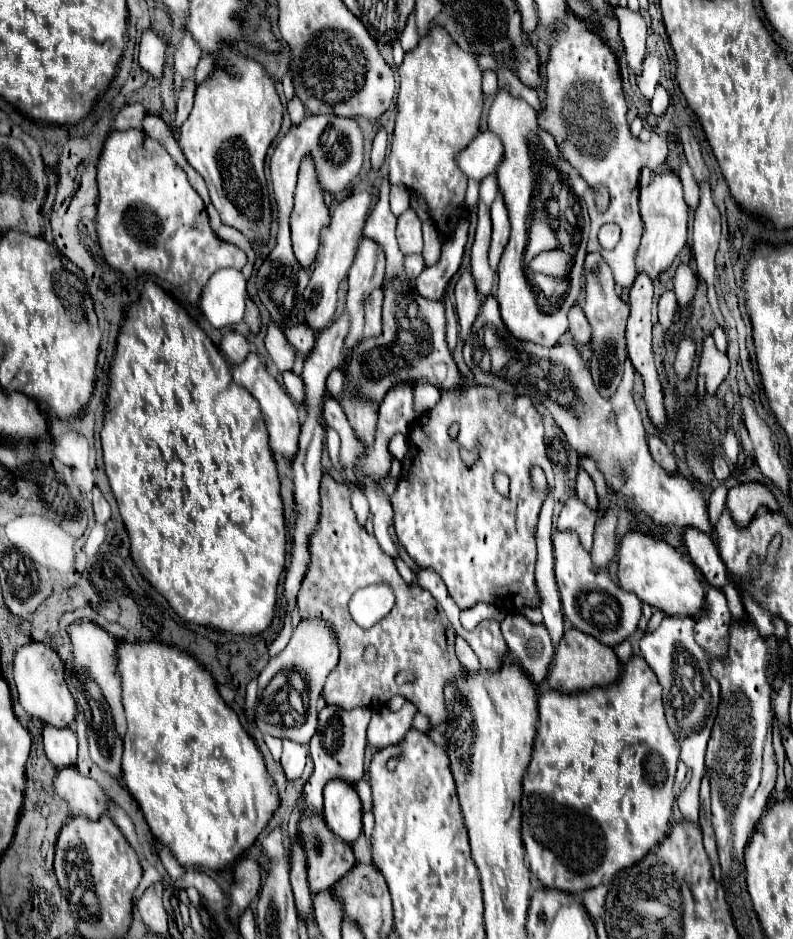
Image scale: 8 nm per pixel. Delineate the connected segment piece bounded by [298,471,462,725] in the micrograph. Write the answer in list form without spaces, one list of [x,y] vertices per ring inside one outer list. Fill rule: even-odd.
[[[324,471],[322,475],[322,487],[320,487],[322,495],[320,495],[320,517],[318,517],[318,525],[316,531],[310,535],[310,543],[308,543],[308,551],[310,551],[310,567],[306,569],[302,587],[298,591],[298,611],[302,615],[302,619],[322,619],[326,625],[330,625],[330,629],[336,635],[336,643],[340,645],[340,663],[338,667],[328,675],[322,697],[328,705],[336,705],[336,707],[346,707],[346,709],[354,709],[354,707],[378,707],[384,705],[392,695],[404,695],[408,701],[412,701],[418,711],[422,715],[428,717],[428,721],[432,725],[438,725],[446,719],[446,709],[444,709],[444,697],[442,697],[442,689],[448,681],[454,681],[454,677],[458,675],[458,671],[462,669],[456,653],[454,653],[454,643],[456,643],[456,631],[450,625],[446,613],[438,607],[436,599],[424,591],[422,587],[410,585],[402,579],[402,575],[398,573],[394,559],[390,555],[386,555],[376,537],[370,535],[366,531],[364,525],[358,523],[356,513],[350,507],[350,489],[342,483],[338,483],[328,471]],[[374,583],[386,583],[392,587],[394,595],[396,595],[396,603],[392,607],[392,611],[380,619],[376,625],[372,625],[370,629],[362,629],[354,623],[354,619],[350,617],[348,611],[348,603],[352,599],[352,595],[366,587],[366,585],[374,585]],[[366,647],[376,647],[378,651],[378,659],[372,667],[366,667],[362,653]],[[398,671],[412,671],[414,673],[414,681],[404,683],[404,685],[396,685],[394,677],[398,675]]]

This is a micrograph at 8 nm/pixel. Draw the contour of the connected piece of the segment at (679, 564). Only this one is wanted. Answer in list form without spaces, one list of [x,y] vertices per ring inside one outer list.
[[[630,531],[622,537],[618,549],[618,581],[620,587],[628,593],[634,593],[642,603],[664,611],[670,617],[676,615],[690,615],[704,607],[704,587],[692,563],[666,541],[644,535],[640,531]]]

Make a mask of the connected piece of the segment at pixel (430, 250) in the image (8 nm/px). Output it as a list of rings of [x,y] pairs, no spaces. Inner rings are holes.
[[[430,223],[422,225],[424,231],[424,251],[422,257],[426,261],[426,265],[434,265],[440,259],[440,243],[436,239],[436,227]]]

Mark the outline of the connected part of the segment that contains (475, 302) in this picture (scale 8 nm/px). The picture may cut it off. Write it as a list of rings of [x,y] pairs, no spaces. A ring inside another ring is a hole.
[[[466,269],[462,273],[462,277],[458,279],[454,295],[456,295],[456,313],[458,313],[458,323],[460,323],[460,337],[466,339],[470,333],[470,327],[482,307],[482,297],[478,297],[476,283],[474,283],[470,269]]]

